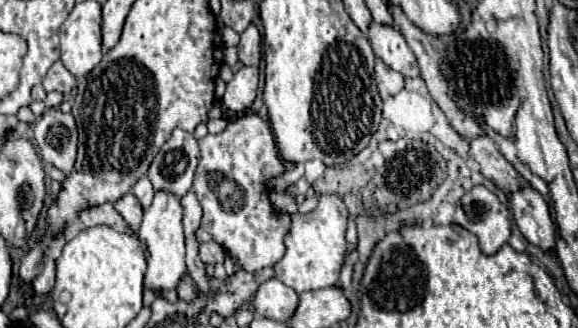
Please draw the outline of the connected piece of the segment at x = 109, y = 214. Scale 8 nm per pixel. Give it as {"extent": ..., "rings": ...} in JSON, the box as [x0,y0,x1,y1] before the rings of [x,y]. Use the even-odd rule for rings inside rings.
{"extent":[82,203,132,235],"rings":[[[104,203],[100,207],[92,207],[92,209],[86,209],[82,211],[82,223],[86,227],[94,227],[94,225],[108,225],[120,233],[126,233],[126,235],[132,235],[132,229],[126,225],[124,217],[110,205],[110,203]]]}

